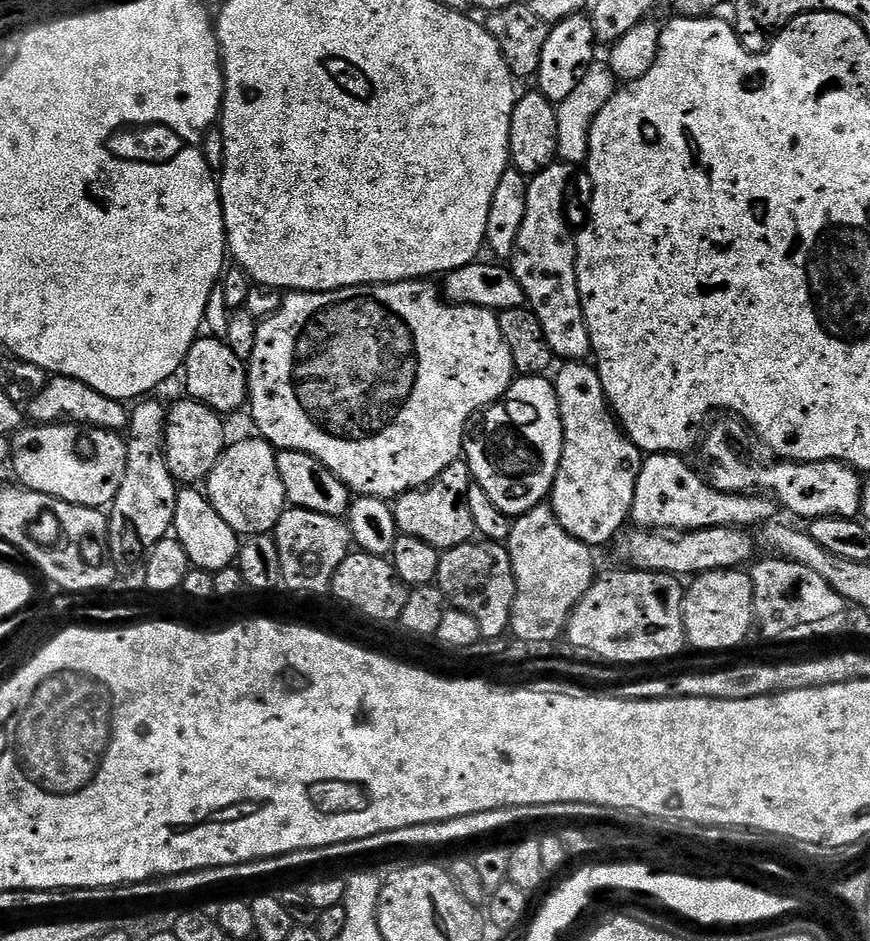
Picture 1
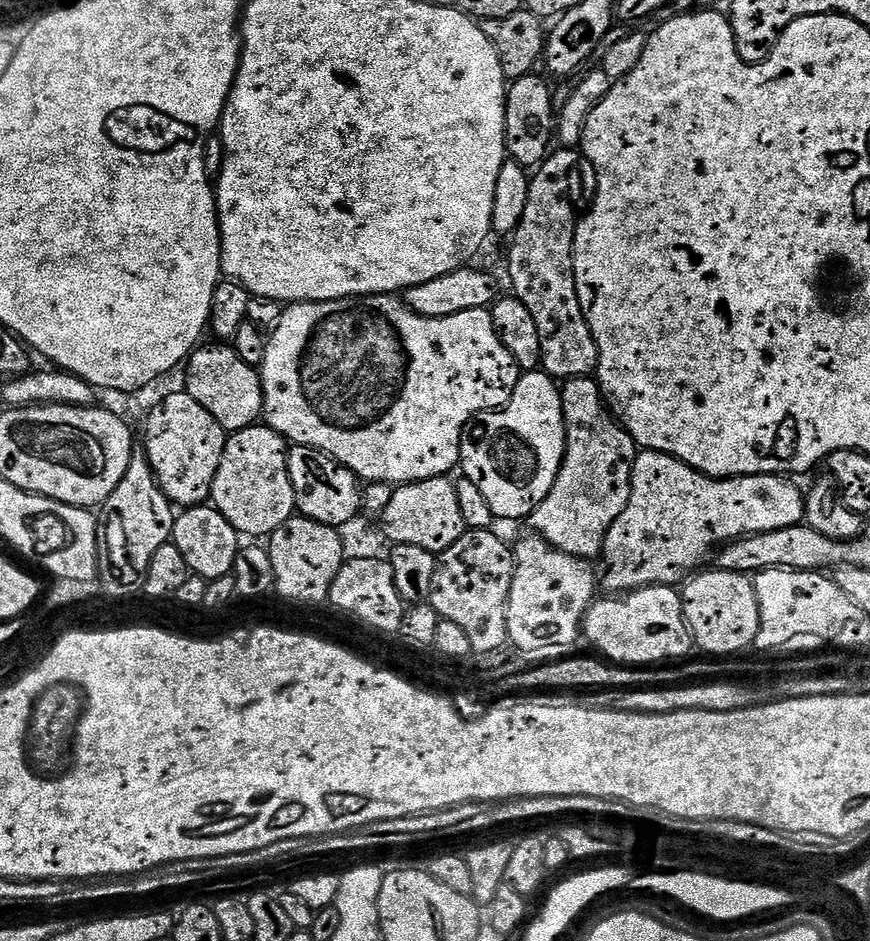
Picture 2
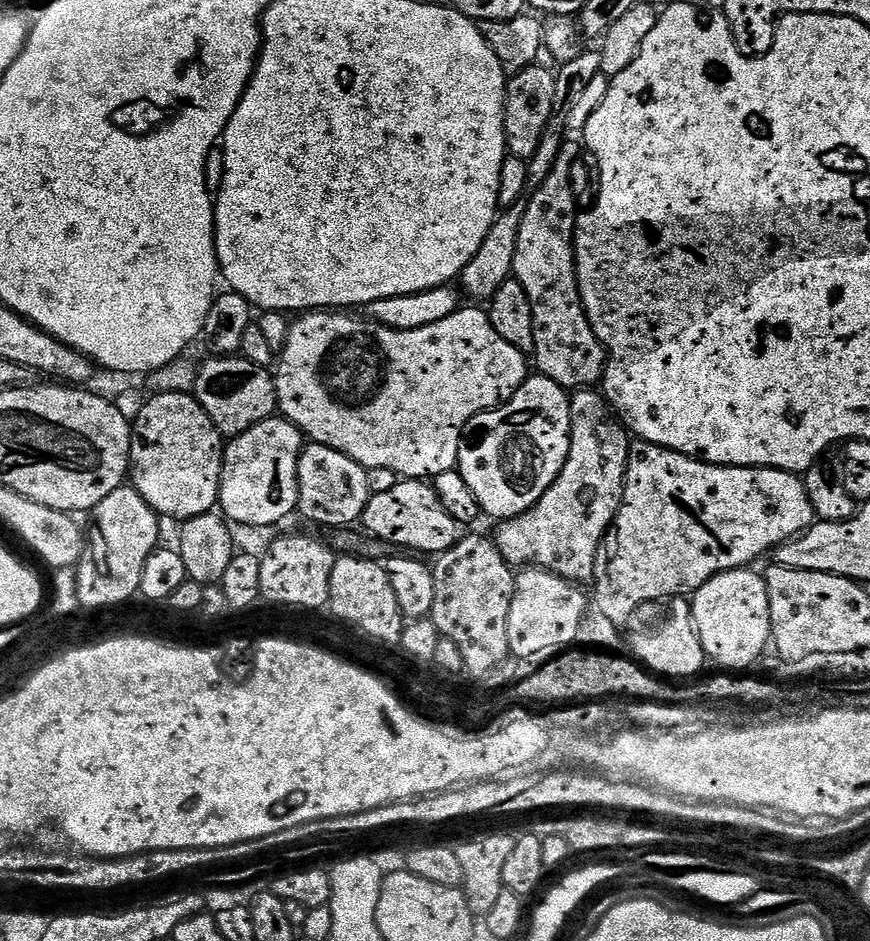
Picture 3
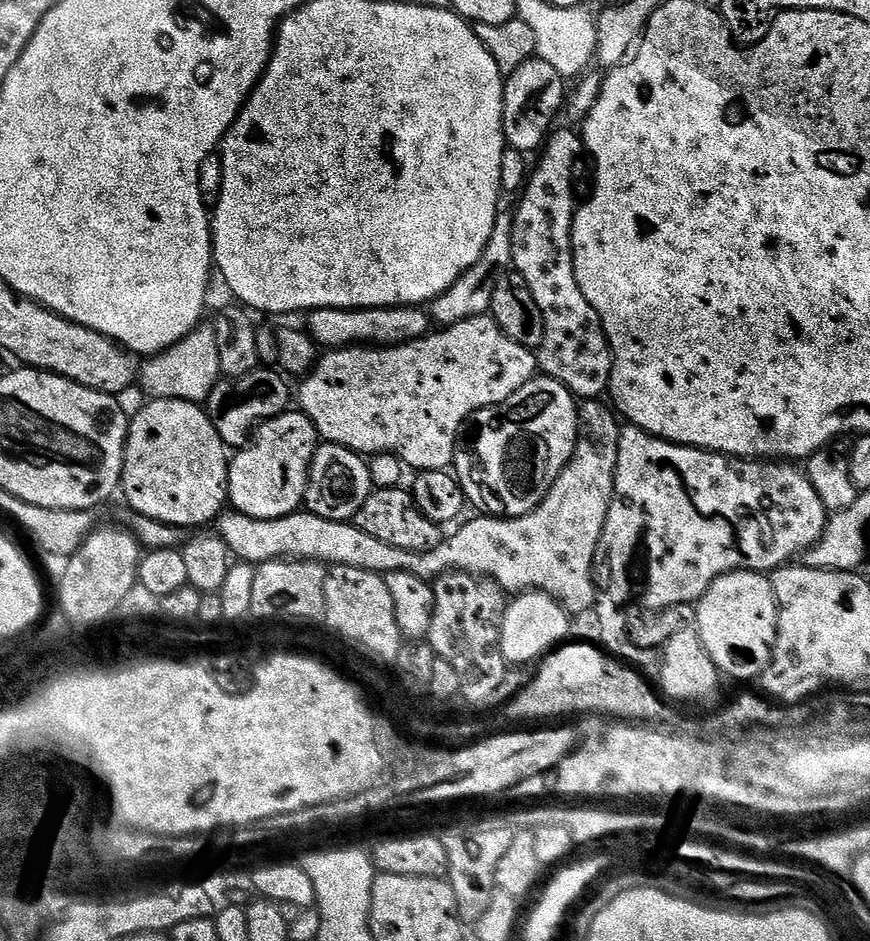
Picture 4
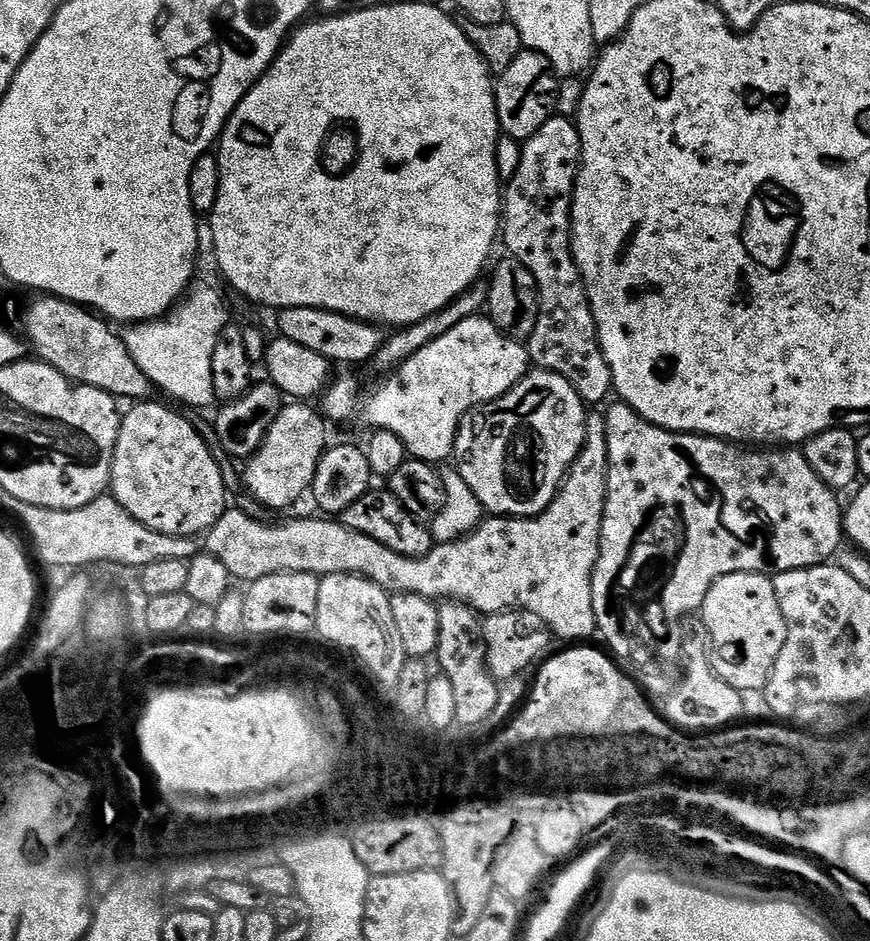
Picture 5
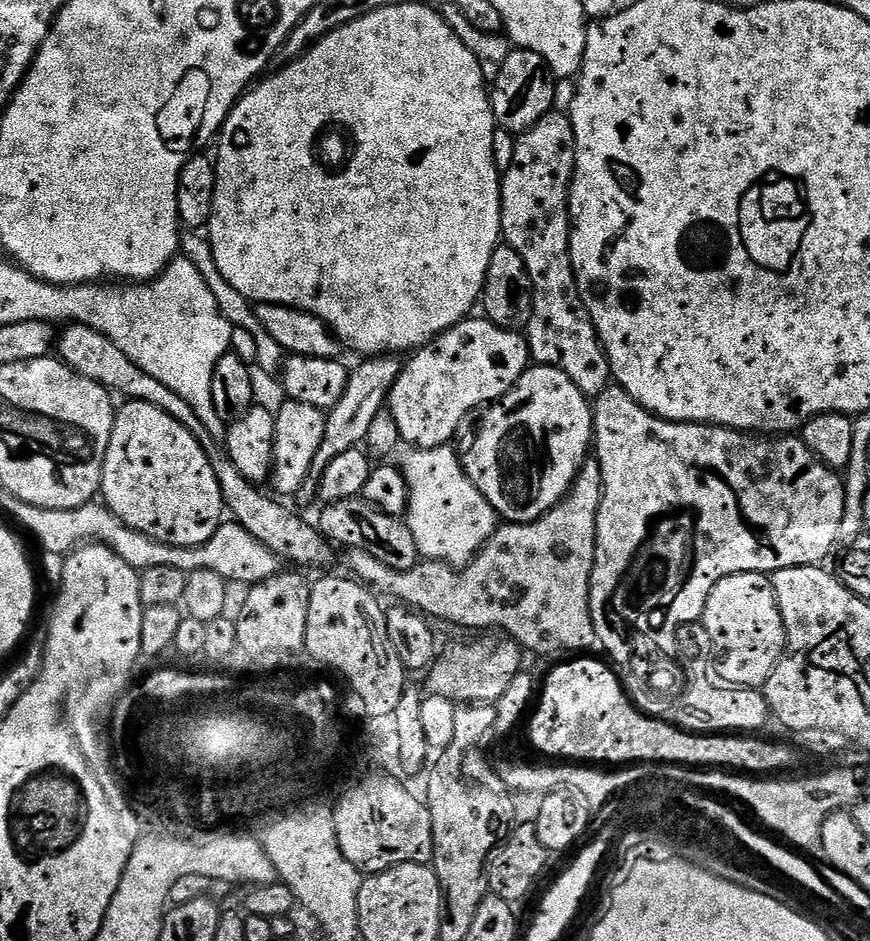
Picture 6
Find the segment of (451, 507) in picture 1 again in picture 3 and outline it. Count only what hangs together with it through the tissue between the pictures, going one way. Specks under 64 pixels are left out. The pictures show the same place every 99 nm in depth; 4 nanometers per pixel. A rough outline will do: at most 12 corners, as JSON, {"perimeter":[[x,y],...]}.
{"perimeter":[[428,480],[371,493],[362,525],[393,549],[441,554],[462,536]]}

